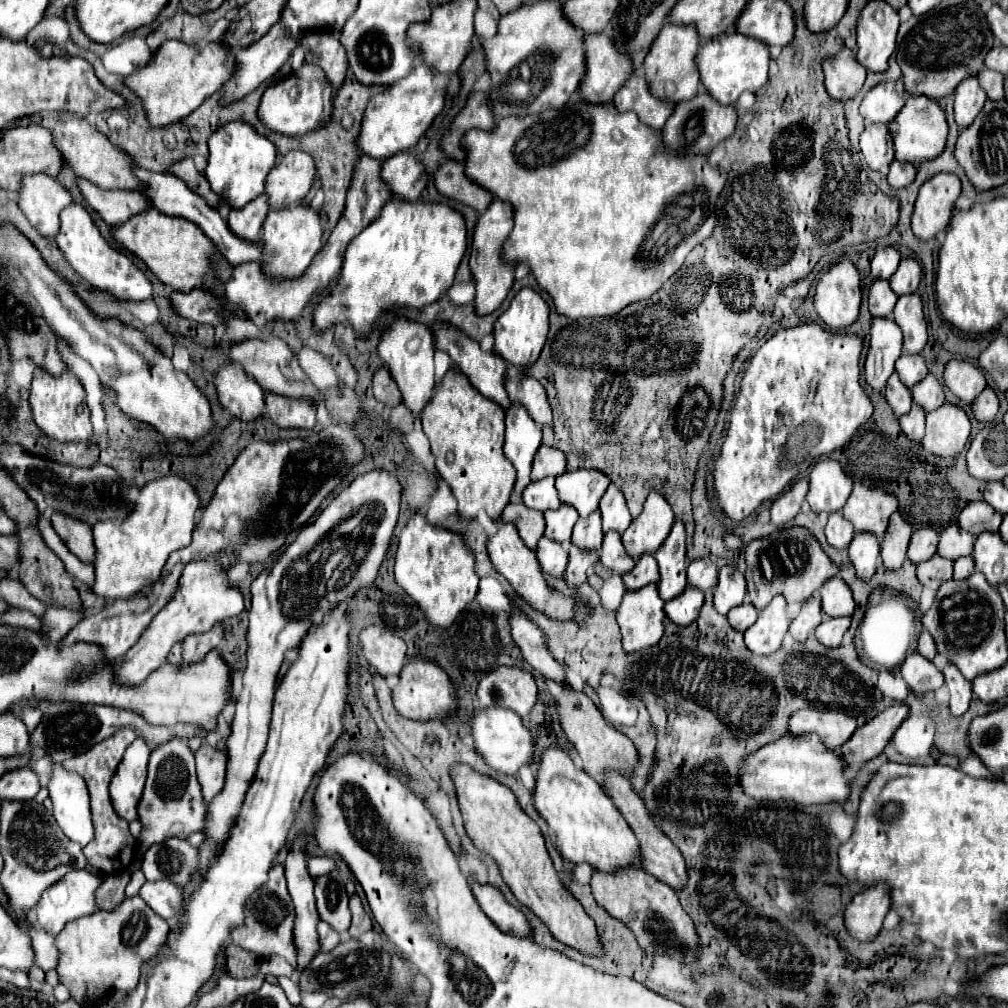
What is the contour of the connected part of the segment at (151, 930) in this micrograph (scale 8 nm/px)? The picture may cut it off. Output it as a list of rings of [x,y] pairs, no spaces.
[[[141,897],[125,899],[113,911],[99,909],[93,915],[81,917],[69,923],[55,939],[61,951],[57,965],[59,981],[71,991],[71,997],[77,1003],[99,999],[107,987],[131,991],[137,985],[141,965],[159,951],[169,929],[167,921],[155,911],[149,911],[149,905]]]

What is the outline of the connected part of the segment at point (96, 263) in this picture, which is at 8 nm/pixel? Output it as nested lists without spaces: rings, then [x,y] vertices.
[[[71,203],[67,209],[63,209],[61,231],[55,237],[55,243],[65,253],[65,257],[73,265],[73,269],[93,287],[103,289],[103,291],[115,295],[117,299],[125,299],[125,301],[147,301],[147,299],[151,299],[153,285],[147,279],[145,271],[141,271],[131,261],[131,257],[127,253],[111,247],[105,241],[105,237],[101,235],[99,227],[95,225],[95,221],[93,221],[93,217],[85,205]]]

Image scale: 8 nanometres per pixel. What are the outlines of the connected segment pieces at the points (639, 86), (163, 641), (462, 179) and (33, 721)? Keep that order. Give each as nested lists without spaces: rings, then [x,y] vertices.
[[[635,73],[615,95],[613,99],[617,111],[629,111],[633,109],[639,119],[653,127],[653,129],[661,129],[665,125],[665,119],[669,119],[669,115],[673,113],[675,103],[665,103],[657,97],[653,97],[653,93],[649,91],[647,79],[639,73]]]
[[[217,555],[205,561],[193,561],[185,565],[169,603],[165,603],[165,607],[153,617],[153,621],[145,629],[145,635],[141,635],[141,639],[123,657],[123,663],[115,665],[115,679],[123,685],[137,685],[145,681],[151,671],[165,663],[167,653],[177,641],[183,641],[191,633],[205,633],[215,623],[239,615],[245,609],[243,593],[239,587],[233,587],[229,583],[227,571],[229,569],[221,565]]]
[[[447,159],[435,173],[435,185],[439,193],[477,209],[479,213],[493,201],[493,195],[489,195],[485,187],[477,187],[477,183],[465,175],[465,163],[461,161]]]
[[[25,707],[25,711],[21,711],[21,715],[23,715],[23,721],[25,721],[27,729],[33,731],[37,727],[37,723],[41,721],[41,715],[43,713],[41,713],[39,707]]]

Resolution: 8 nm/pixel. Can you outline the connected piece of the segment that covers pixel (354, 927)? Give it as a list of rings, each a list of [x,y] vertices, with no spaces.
[[[357,893],[351,895],[349,907],[351,907],[351,913],[353,913],[353,921],[351,921],[349,933],[351,933],[351,937],[357,939],[363,931],[371,929],[371,915],[365,911],[365,907],[363,907],[363,903],[361,903],[361,897],[359,897]]]

